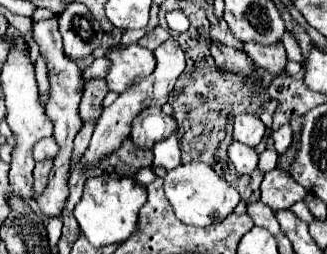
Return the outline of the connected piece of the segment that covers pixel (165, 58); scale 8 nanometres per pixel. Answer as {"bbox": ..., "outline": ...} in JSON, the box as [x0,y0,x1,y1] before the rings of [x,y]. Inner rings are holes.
{"bbox":[83,38,185,166],"outline":[[[169,38],[167,42],[163,42],[159,48],[153,50],[153,56],[157,60],[155,72],[151,72],[151,76],[145,76],[143,80],[135,80],[135,84],[131,84],[131,88],[127,88],[127,92],[121,92],[119,98],[107,106],[101,114],[101,118],[95,124],[95,132],[91,136],[91,144],[83,154],[83,162],[87,166],[97,166],[101,162],[103,156],[111,154],[113,150],[117,150],[121,146],[121,142],[129,136],[131,132],[131,120],[149,106],[163,106],[171,94],[171,88],[175,84],[175,80],[179,78],[179,74],[185,70],[185,56],[177,44],[177,40]]]}

